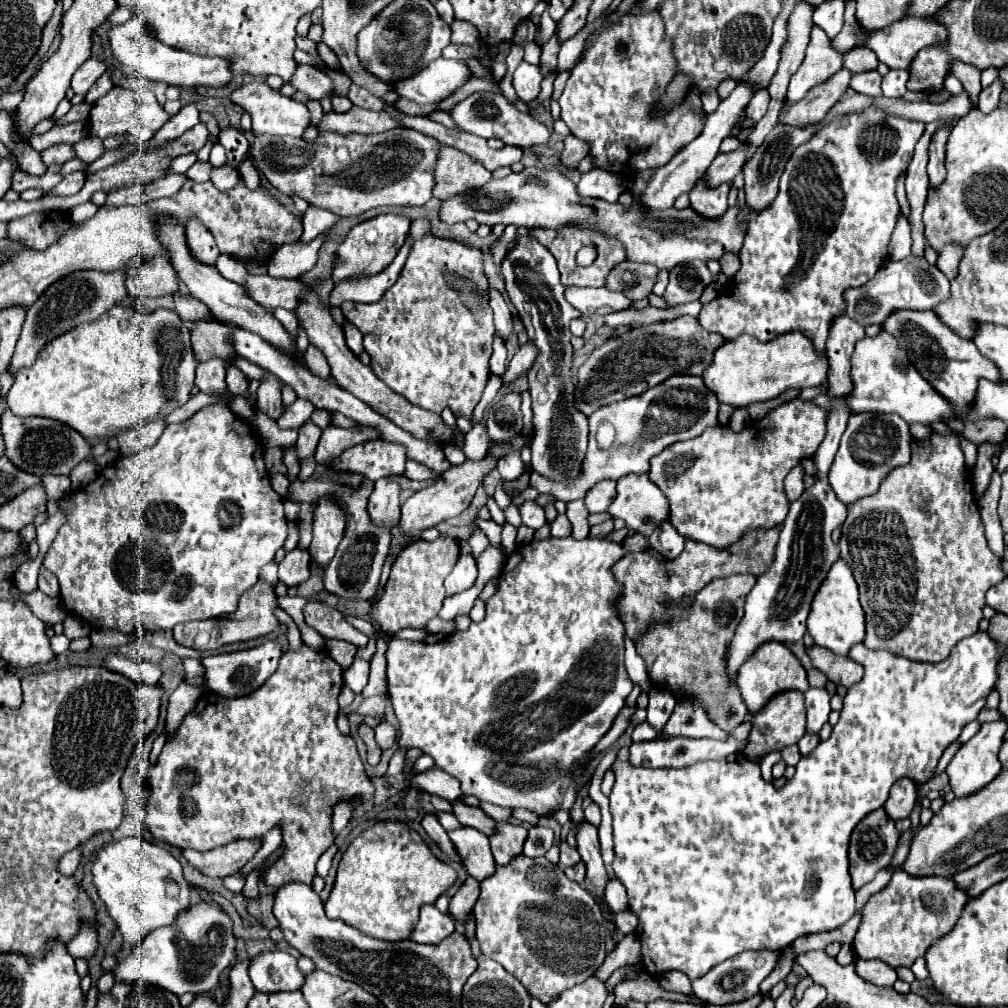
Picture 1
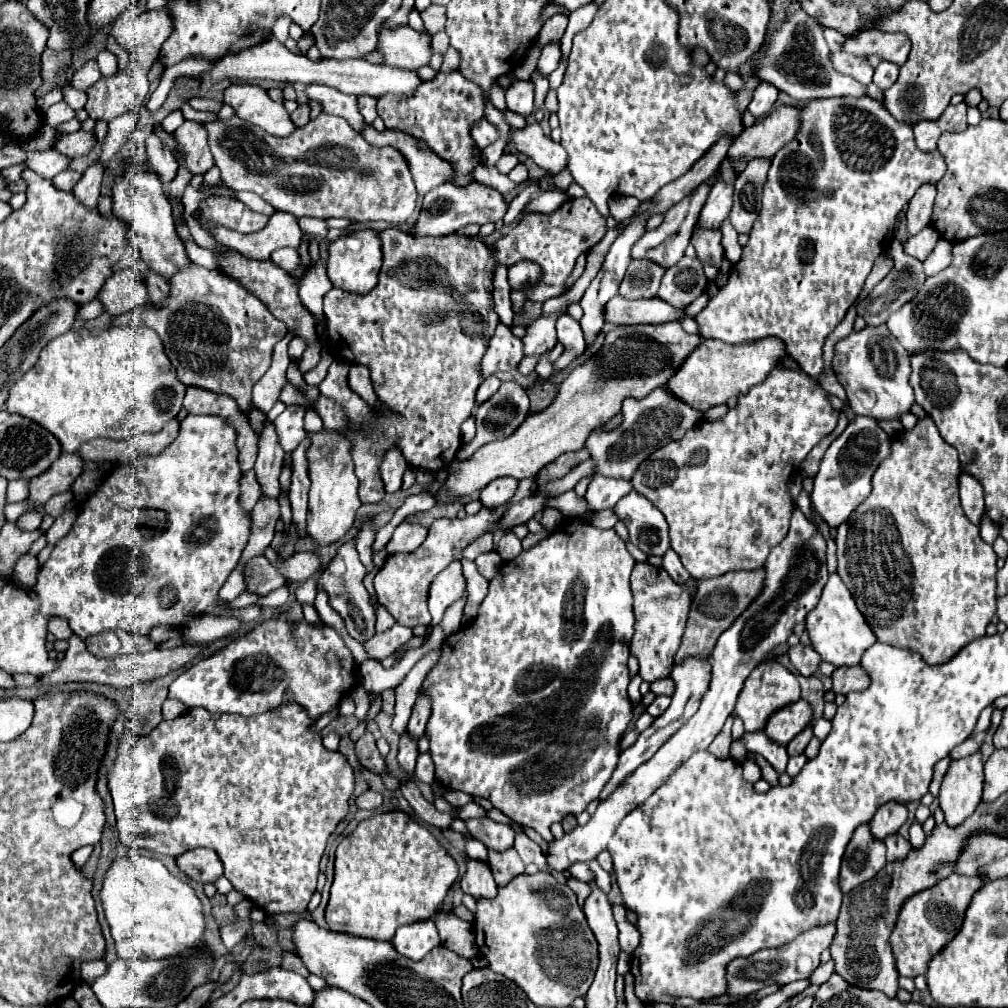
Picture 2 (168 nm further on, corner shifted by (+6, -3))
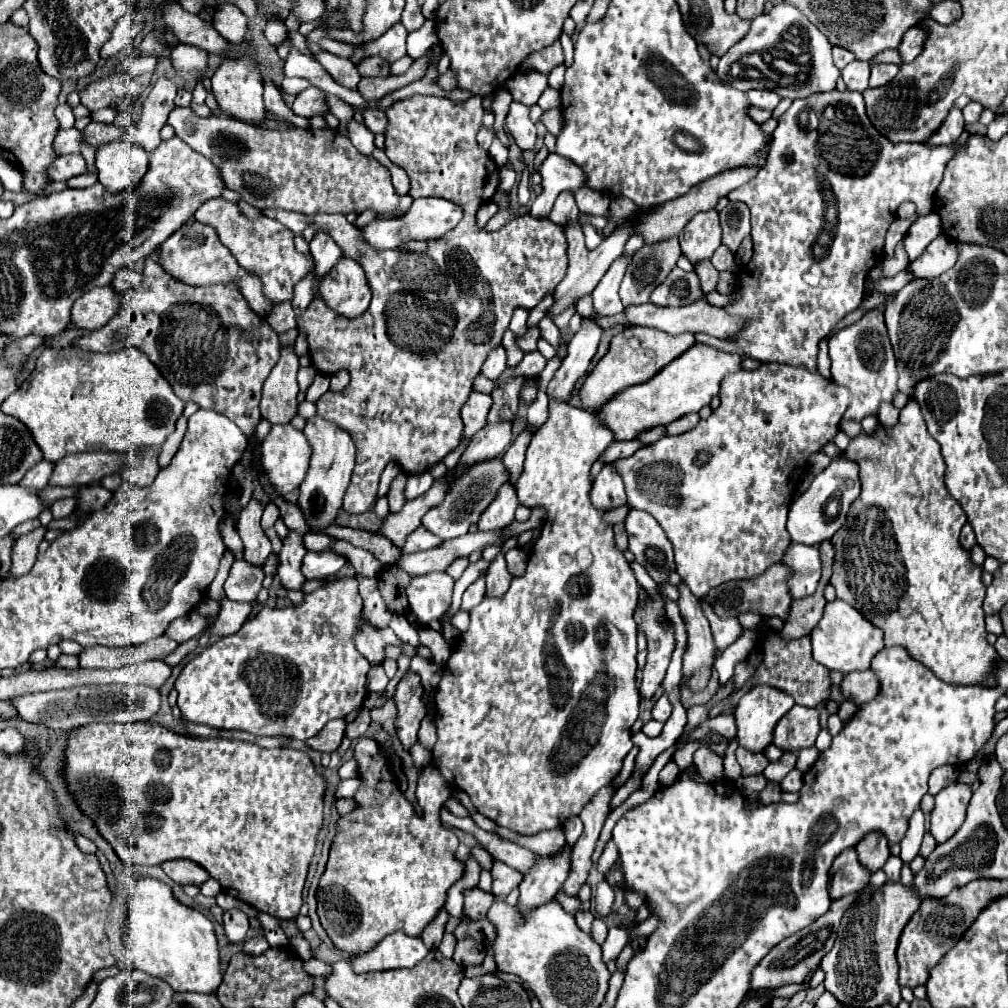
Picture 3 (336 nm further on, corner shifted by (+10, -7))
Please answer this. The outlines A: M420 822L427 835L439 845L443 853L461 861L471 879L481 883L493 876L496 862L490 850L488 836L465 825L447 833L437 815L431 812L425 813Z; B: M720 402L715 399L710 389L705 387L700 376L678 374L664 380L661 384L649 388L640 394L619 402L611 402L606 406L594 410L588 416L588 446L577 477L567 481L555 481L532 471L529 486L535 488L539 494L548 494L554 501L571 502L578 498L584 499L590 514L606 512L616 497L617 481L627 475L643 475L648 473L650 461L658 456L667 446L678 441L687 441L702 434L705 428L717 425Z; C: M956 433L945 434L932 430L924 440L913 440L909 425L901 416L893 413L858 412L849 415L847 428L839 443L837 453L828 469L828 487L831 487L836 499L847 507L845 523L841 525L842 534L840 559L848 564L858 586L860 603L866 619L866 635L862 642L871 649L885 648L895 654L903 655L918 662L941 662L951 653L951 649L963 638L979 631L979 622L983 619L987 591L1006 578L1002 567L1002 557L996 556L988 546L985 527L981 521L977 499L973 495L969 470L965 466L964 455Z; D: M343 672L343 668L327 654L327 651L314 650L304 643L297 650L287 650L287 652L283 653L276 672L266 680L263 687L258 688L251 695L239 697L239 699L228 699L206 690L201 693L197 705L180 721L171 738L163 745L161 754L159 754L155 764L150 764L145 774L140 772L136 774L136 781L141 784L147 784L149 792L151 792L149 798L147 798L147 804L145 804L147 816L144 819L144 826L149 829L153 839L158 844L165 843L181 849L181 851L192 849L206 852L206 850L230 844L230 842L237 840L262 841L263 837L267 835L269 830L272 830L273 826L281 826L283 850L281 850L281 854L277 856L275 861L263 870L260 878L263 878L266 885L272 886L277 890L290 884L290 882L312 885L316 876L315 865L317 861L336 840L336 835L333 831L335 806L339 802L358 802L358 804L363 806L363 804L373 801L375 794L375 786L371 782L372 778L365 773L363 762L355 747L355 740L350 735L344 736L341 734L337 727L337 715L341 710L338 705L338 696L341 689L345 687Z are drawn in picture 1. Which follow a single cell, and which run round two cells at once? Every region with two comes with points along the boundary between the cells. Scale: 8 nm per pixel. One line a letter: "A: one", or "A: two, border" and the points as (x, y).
A: two, border (448, 833), (450, 842), (460, 860)
B: two, border (616, 481), (609, 478), (601, 479), (584, 498)
C: two, border (913, 440), (910, 458), (905, 464), (893, 467), (874, 493), (846, 506)
D: one

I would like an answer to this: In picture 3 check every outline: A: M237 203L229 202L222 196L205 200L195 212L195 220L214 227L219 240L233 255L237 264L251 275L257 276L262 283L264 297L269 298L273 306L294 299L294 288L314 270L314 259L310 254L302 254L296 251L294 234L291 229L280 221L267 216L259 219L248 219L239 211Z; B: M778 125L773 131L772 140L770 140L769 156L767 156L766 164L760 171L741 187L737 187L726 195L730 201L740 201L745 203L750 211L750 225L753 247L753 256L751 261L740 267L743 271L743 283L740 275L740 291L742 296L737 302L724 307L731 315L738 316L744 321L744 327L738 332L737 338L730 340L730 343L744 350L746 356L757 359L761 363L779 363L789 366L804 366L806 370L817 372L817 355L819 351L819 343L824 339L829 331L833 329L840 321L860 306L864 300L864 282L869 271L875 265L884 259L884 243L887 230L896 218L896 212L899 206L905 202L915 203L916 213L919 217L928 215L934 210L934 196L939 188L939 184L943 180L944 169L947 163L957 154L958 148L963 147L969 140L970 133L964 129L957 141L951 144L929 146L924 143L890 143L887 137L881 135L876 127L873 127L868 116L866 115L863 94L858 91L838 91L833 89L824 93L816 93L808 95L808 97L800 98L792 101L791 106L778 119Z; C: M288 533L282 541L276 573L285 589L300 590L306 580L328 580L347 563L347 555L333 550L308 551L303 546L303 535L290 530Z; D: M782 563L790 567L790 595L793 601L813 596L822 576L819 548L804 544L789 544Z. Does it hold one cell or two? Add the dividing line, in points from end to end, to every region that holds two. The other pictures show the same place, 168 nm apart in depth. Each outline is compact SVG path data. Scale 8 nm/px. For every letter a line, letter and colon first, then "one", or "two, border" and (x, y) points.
A: one
B: one
C: two, border (308, 551), (303, 556), (300, 567), (301, 573), (306, 579)
D: one

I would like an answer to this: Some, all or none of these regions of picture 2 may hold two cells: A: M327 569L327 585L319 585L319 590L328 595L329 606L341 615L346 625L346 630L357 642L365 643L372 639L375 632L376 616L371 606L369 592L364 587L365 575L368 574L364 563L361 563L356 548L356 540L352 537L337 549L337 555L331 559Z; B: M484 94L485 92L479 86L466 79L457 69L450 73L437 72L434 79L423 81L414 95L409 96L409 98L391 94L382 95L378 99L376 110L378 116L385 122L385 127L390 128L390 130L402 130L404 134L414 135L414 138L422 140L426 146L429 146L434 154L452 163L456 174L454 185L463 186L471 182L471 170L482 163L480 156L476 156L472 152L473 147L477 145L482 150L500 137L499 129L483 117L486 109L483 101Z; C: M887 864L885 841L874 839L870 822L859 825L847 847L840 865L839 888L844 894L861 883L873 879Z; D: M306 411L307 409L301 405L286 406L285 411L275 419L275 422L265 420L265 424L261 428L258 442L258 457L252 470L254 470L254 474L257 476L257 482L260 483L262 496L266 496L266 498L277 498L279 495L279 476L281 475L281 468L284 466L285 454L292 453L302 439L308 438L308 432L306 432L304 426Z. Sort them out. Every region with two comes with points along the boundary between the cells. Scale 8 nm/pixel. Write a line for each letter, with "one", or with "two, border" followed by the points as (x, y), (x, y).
A: one
B: two, border (483, 117), (476, 120), (469, 128), (470, 137), (476, 144)
C: one
D: two, border (274, 422), (278, 442), (286, 452)

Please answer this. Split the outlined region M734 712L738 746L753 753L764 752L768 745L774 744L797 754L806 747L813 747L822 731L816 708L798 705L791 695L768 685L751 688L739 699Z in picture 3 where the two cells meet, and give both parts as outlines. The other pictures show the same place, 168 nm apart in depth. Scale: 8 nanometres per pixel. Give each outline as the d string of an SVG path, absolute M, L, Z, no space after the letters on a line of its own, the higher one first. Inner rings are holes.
M768 685L755 686L751 688L736 704L736 740L738 746L744 747L753 753L761 753L768 745L773 744L774 729L779 720L796 705L795 700L788 693L777 690Z
M796 704L777 723L773 744L797 754L806 747L813 747L821 731L819 711Z

